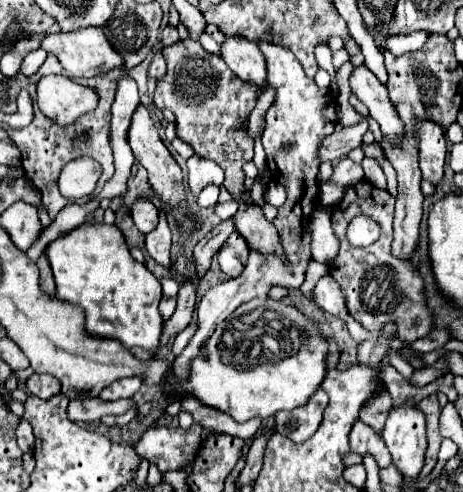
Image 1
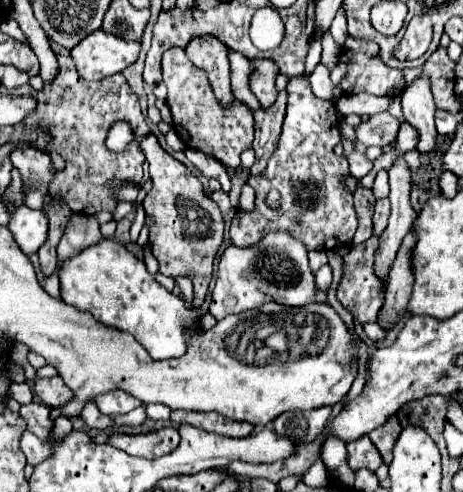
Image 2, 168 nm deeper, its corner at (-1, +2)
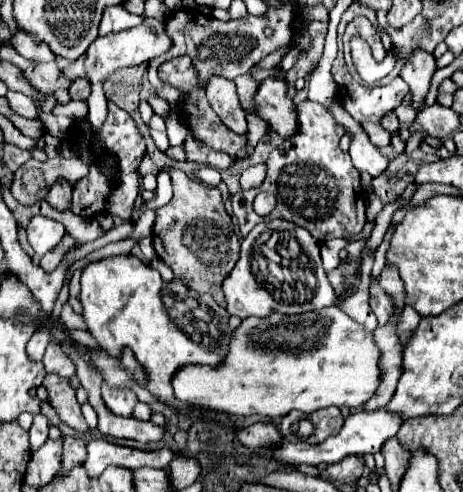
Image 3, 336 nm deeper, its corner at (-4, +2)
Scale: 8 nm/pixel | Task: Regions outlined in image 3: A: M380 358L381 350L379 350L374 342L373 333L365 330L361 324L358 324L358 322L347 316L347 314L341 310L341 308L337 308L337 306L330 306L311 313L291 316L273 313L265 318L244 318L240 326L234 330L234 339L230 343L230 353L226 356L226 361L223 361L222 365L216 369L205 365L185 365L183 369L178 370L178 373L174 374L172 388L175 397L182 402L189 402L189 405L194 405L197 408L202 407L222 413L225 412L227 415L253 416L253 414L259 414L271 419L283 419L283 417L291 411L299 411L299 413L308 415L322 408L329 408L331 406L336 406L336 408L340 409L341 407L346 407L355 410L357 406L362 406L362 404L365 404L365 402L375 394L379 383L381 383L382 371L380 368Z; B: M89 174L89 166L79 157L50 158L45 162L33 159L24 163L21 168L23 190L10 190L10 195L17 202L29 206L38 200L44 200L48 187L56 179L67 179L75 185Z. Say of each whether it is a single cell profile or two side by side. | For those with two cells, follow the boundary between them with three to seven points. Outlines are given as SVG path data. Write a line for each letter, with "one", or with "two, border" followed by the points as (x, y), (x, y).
A: one
B: one

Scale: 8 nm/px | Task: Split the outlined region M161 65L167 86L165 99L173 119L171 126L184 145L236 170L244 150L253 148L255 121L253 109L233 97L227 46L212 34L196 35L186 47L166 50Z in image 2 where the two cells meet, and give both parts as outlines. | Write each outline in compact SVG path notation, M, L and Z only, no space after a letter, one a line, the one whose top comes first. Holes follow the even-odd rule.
M203 34L191 38L185 52L194 65L205 70L221 105L228 105L234 97L227 46L212 34Z
M185 47L166 50L161 65L162 76L167 86L165 99L173 119L171 126L184 141L184 145L216 158L227 169L236 170L241 164L244 150L253 148L255 138L253 109L235 98L228 105L221 105L213 92L207 73L189 60Z

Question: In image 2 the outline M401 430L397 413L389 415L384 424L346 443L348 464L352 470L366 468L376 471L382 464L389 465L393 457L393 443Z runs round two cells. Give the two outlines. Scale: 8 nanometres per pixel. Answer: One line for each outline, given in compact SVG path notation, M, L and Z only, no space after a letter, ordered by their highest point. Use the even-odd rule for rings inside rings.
M395 413L389 415L384 424L373 428L372 431L368 431L368 438L372 440L377 451L382 455L385 465L389 465L389 461L393 457L393 443L396 442L400 430L401 422L397 418L397 413Z
M363 434L356 440L351 440L346 443L346 446L348 464L354 471L361 468L376 471L379 466L384 464L382 455L377 451L367 434Z

